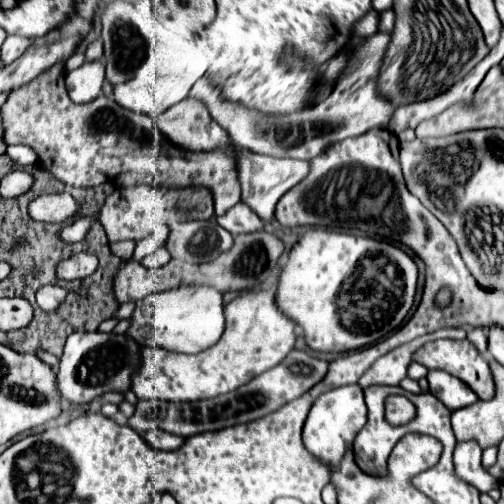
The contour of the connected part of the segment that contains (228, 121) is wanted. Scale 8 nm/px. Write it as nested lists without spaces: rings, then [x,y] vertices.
[[[376,32],[376,36],[366,38],[364,46],[356,48],[354,54],[358,56],[356,68],[336,84],[332,94],[322,100],[320,104],[306,108],[304,112],[298,112],[296,116],[260,116],[260,112],[248,112],[248,108],[220,100],[220,92],[212,88],[212,80],[208,76],[200,78],[194,88],[190,90],[188,98],[196,98],[206,104],[210,116],[214,122],[226,130],[226,134],[232,138],[234,144],[258,152],[258,154],[268,154],[276,158],[300,158],[300,160],[312,160],[316,158],[322,150],[328,146],[342,142],[344,138],[360,136],[366,134],[372,128],[388,128],[396,104],[388,100],[380,90],[378,90],[378,76],[384,64],[384,54],[390,44],[390,34],[388,32]]]

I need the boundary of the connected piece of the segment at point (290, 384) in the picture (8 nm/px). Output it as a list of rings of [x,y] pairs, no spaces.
[[[292,350],[276,368],[270,368],[268,372],[256,376],[248,384],[240,386],[236,392],[228,392],[228,394],[216,396],[212,400],[200,400],[200,402],[192,402],[192,404],[168,404],[162,400],[140,400],[136,404],[134,416],[128,420],[128,426],[134,428],[138,434],[158,426],[166,432],[188,438],[188,436],[194,436],[200,432],[220,430],[220,428],[242,424],[242,422],[252,422],[270,412],[280,410],[284,404],[292,402],[294,398],[298,398],[304,392],[308,392],[310,388],[314,388],[324,378],[326,372],[328,372],[328,362],[308,356],[302,350]]]

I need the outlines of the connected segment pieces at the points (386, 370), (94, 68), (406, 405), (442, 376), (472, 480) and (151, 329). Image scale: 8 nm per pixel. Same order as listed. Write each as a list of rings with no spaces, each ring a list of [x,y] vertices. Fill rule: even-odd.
[[[448,328],[448,330],[436,330],[434,334],[420,336],[408,344],[402,344],[400,348],[394,348],[392,352],[384,354],[368,372],[360,378],[360,386],[368,388],[372,384],[386,384],[386,386],[398,386],[408,376],[408,366],[412,364],[412,354],[416,348],[424,346],[426,342],[440,340],[440,338],[452,338],[452,340],[464,340],[466,330],[464,328]]]
[[[84,62],[74,72],[66,74],[66,88],[74,102],[92,102],[100,96],[104,84],[104,62]]]
[[[394,394],[394,396],[386,398],[386,420],[388,420],[388,424],[392,424],[392,426],[408,424],[415,415],[416,408],[406,396]]]
[[[432,370],[428,372],[428,382],[430,382],[430,392],[442,400],[442,404],[448,410],[458,410],[464,406],[470,406],[478,400],[476,392],[466,386],[462,380],[458,380],[456,376],[444,372],[444,370]]]
[[[458,442],[454,448],[454,470],[460,480],[474,486],[478,492],[490,492],[500,488],[500,482],[492,478],[480,464],[482,450],[472,442]]]
[[[178,286],[172,290],[156,292],[138,302],[132,314],[132,326],[128,328],[128,336],[146,346],[158,346],[184,354],[198,354],[222,336],[226,326],[224,318],[224,302],[222,292],[212,286]]]

